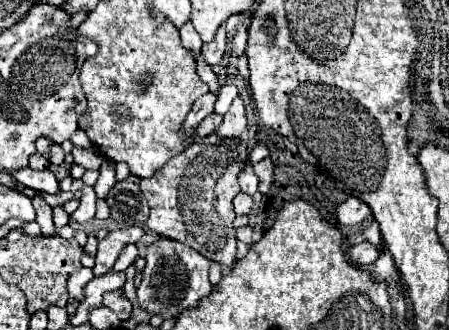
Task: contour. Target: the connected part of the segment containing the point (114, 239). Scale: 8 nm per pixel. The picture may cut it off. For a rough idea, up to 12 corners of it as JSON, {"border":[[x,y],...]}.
{"border":[[138,226],[114,230],[98,242],[94,274],[106,274],[128,244],[144,234]]}

